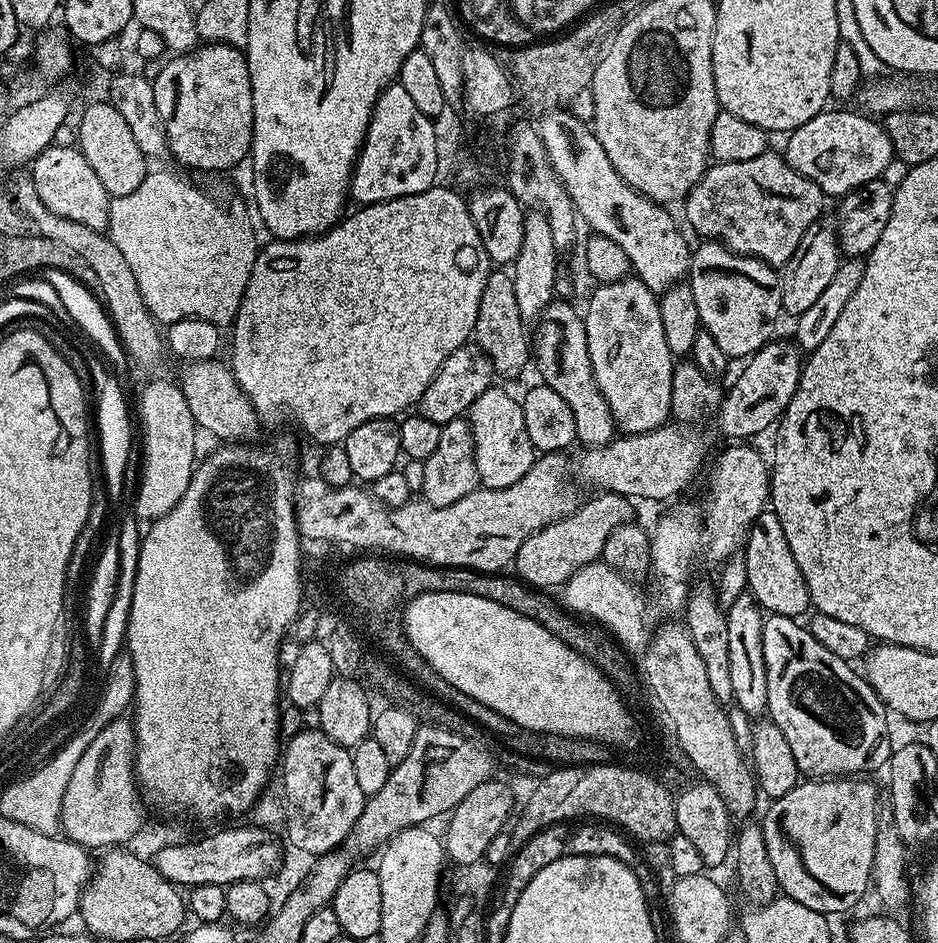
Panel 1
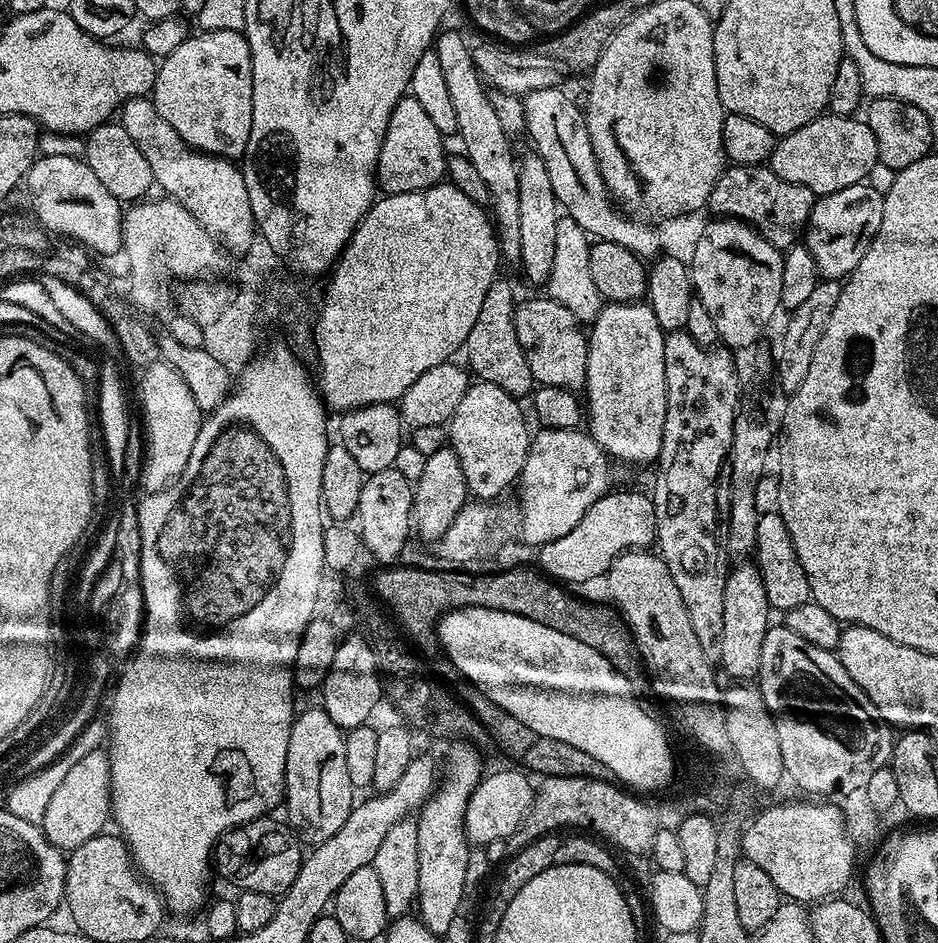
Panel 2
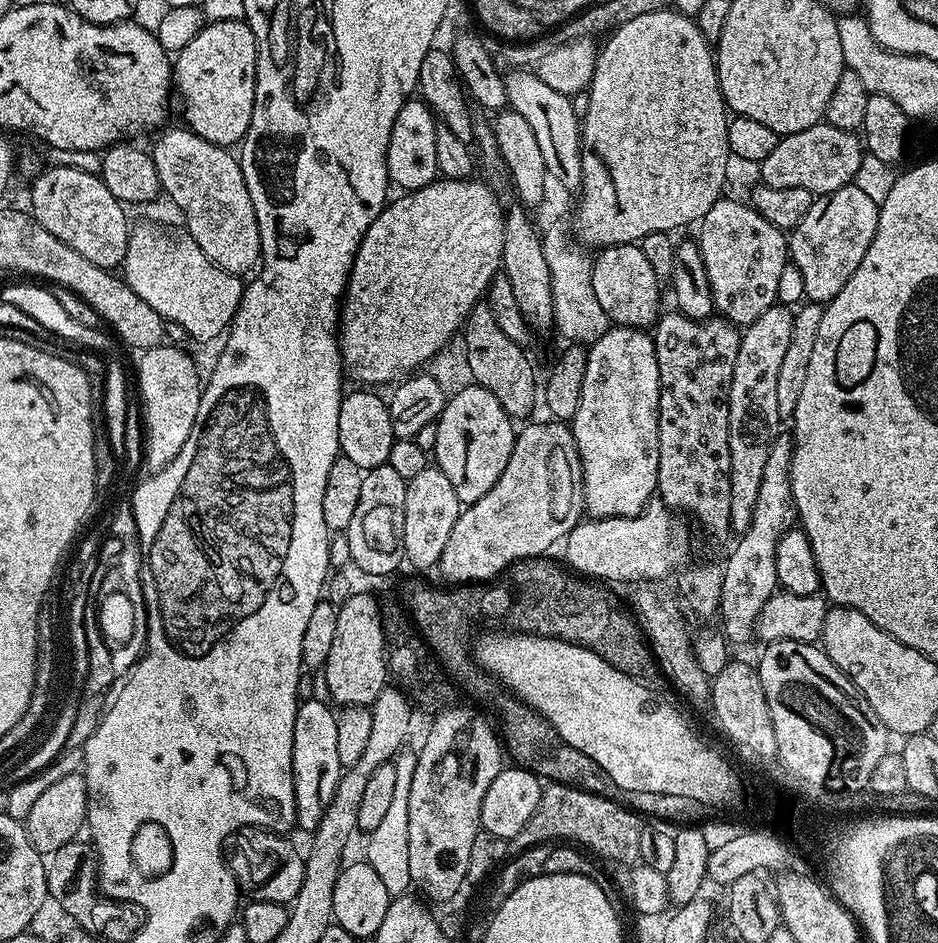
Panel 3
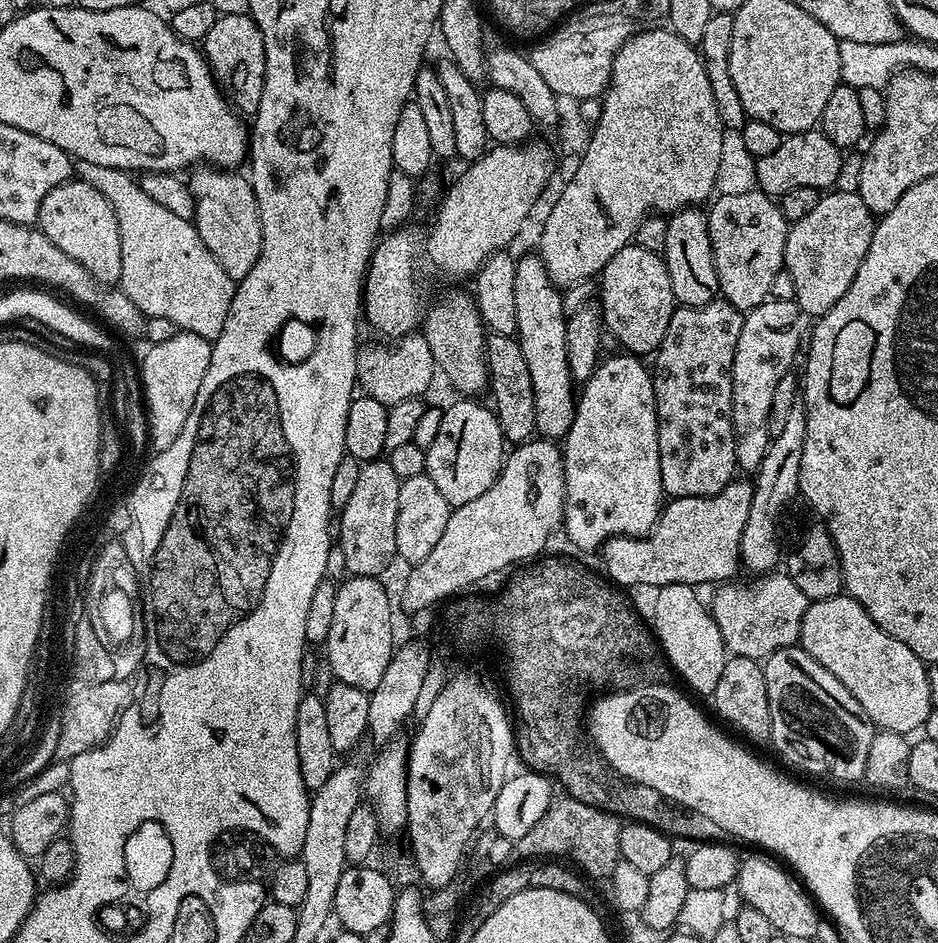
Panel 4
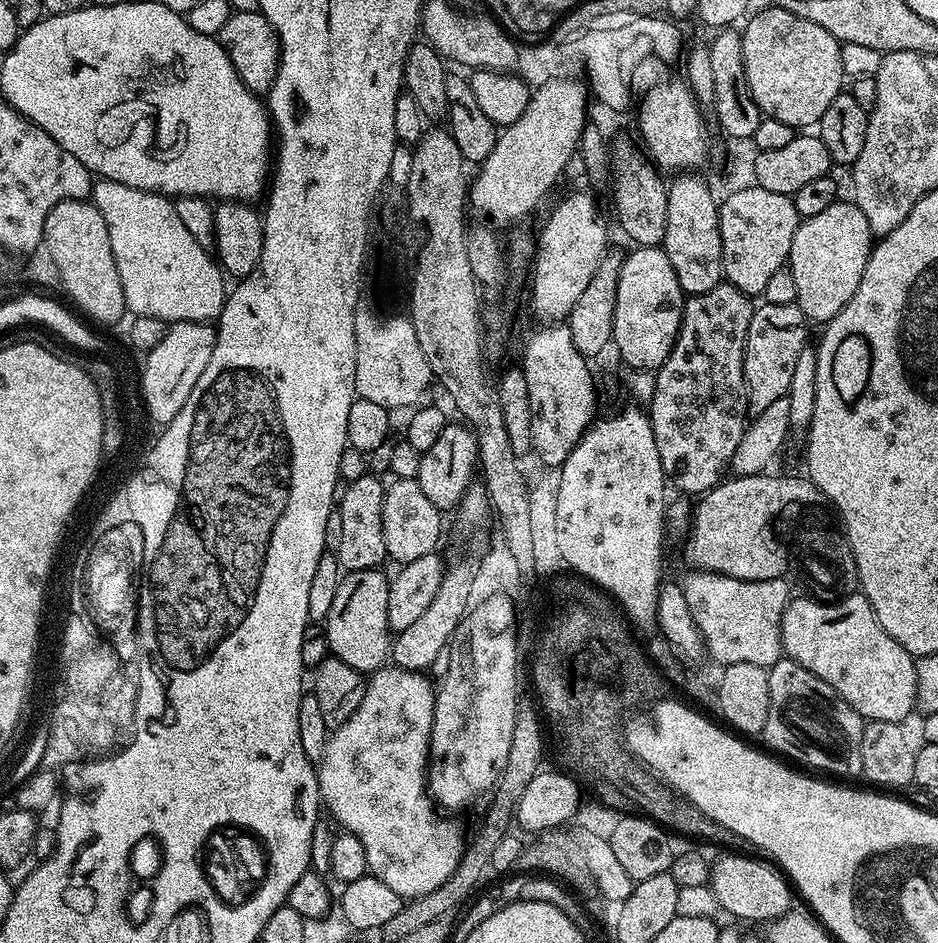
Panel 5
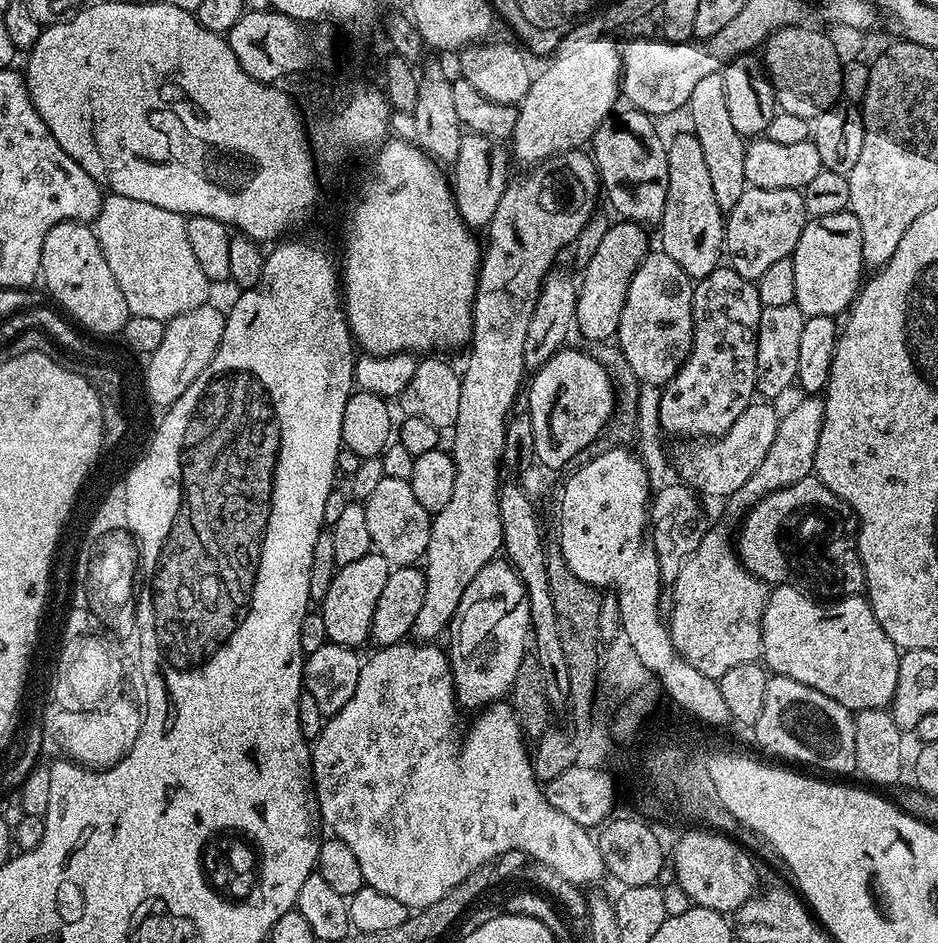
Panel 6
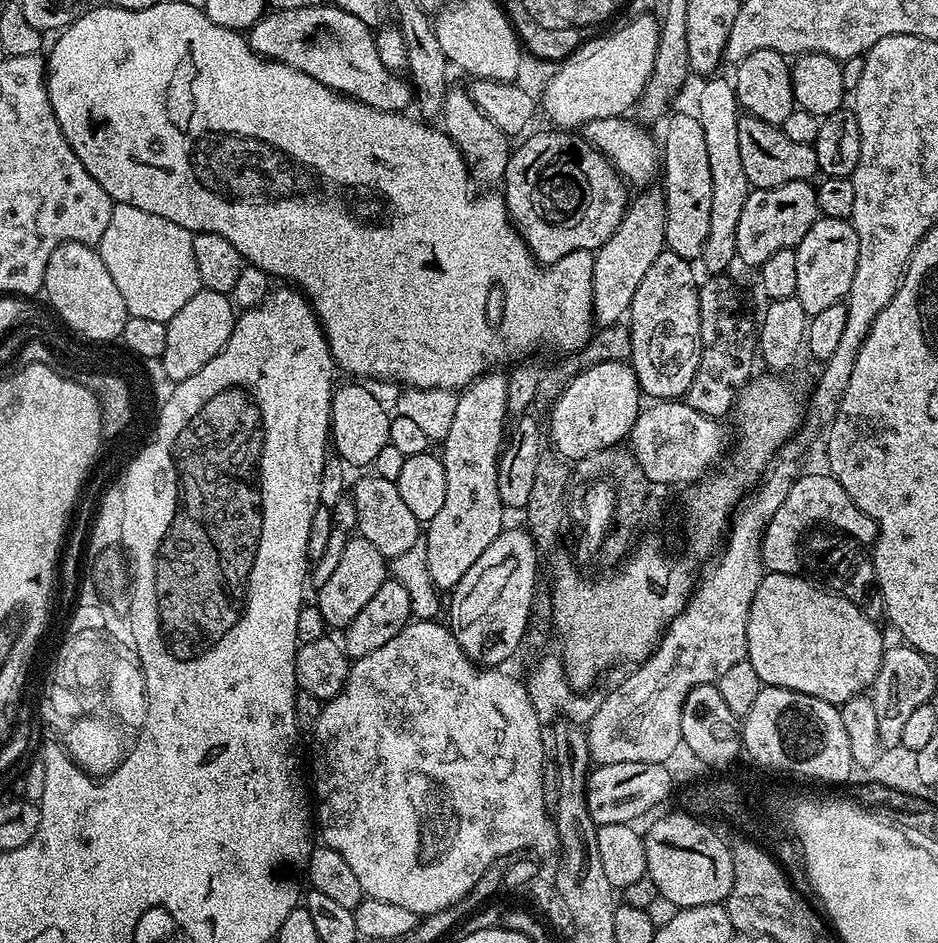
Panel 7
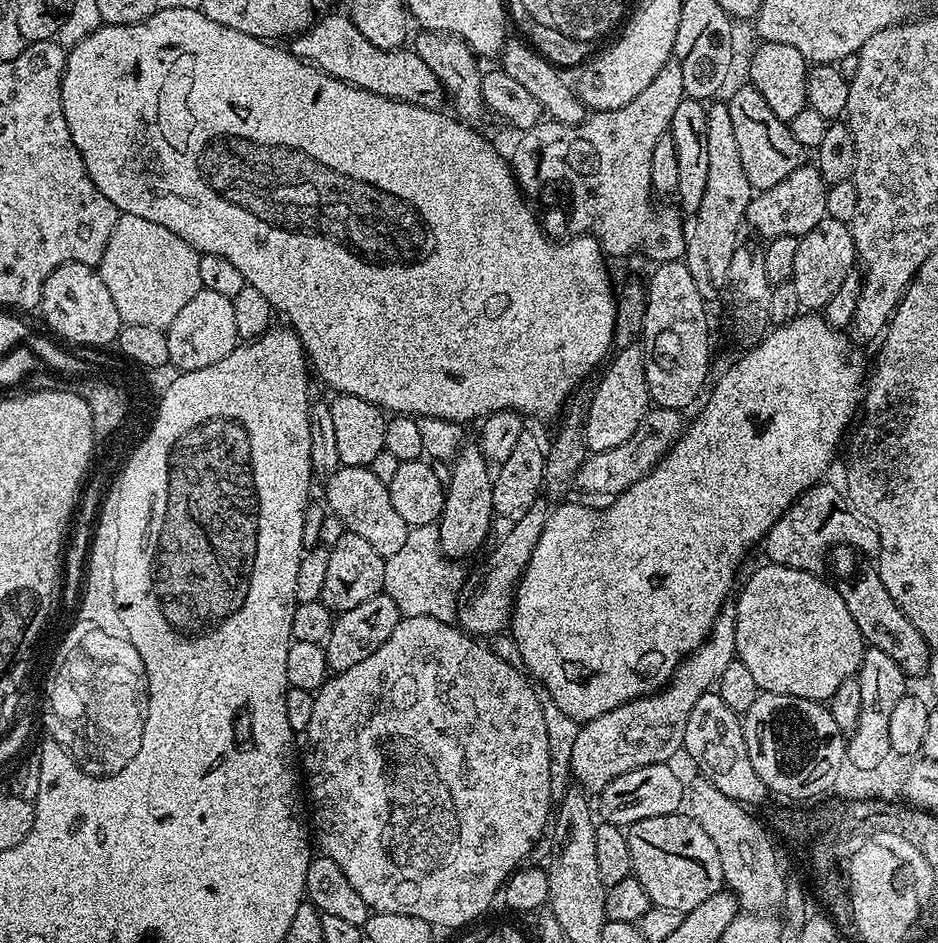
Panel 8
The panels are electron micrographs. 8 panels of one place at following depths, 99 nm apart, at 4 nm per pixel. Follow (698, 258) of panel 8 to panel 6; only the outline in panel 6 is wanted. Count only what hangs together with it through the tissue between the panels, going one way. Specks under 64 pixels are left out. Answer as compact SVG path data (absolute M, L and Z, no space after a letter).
M719 72L706 74L706 78L694 85L688 99L687 115L692 115L691 131L702 145L702 155L706 158L706 167L710 174L710 182L714 185L714 199L718 202L721 212L728 211L742 198L744 189L749 187L746 178L746 147L745 137L734 130L734 121L730 119L730 110L726 106L726 86L723 75Z

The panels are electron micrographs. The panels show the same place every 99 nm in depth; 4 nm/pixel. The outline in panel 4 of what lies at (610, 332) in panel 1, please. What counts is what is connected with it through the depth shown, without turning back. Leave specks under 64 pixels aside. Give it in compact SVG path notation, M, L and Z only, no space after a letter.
M619 354L601 359L596 366L596 372L586 381L583 381L584 393L579 393L576 401L576 416L572 420L572 425L567 436L562 441L562 451L564 453L564 481L566 490L564 491L564 518L562 521L562 532L568 535L568 540L576 548L581 548L584 552L592 552L599 549L607 540L613 536L646 536L652 531L662 511L662 501L666 493L662 486L662 470L660 469L660 455L658 454L658 426L656 425L656 395L652 385L652 373L649 365L641 357L631 354Z

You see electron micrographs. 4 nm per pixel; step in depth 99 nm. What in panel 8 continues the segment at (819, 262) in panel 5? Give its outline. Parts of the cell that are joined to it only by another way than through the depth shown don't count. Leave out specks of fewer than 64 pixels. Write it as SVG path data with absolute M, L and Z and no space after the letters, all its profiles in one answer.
M825 218L806 235L800 237L798 254L794 254L792 282L798 294L798 302L804 310L823 310L831 295L837 293L842 282L857 263L856 247L849 225Z

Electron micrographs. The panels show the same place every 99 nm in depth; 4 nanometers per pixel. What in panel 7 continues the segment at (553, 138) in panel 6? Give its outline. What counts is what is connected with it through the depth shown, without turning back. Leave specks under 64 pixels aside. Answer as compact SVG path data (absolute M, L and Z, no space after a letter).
M633 16L621 26L617 32L608 32L605 36L596 36L585 39L584 45L574 50L567 60L559 65L560 68L548 80L542 96L542 112L553 120L555 127L560 130L580 130L587 120L608 119L611 116L621 116L631 113L632 107L637 107L638 101L643 97L644 88L654 70L660 25L657 17Z

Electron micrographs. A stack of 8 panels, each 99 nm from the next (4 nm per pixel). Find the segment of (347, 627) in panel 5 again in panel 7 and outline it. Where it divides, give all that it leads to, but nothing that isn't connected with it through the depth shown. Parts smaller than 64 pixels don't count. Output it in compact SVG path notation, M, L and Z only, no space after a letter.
M359 534L349 535L346 547L342 550L342 558L338 558L338 566L334 566L334 574L315 593L314 605L321 611L327 627L334 630L347 628L354 618L358 618L358 610L378 594L378 586L389 579L390 564L382 554L366 538Z

